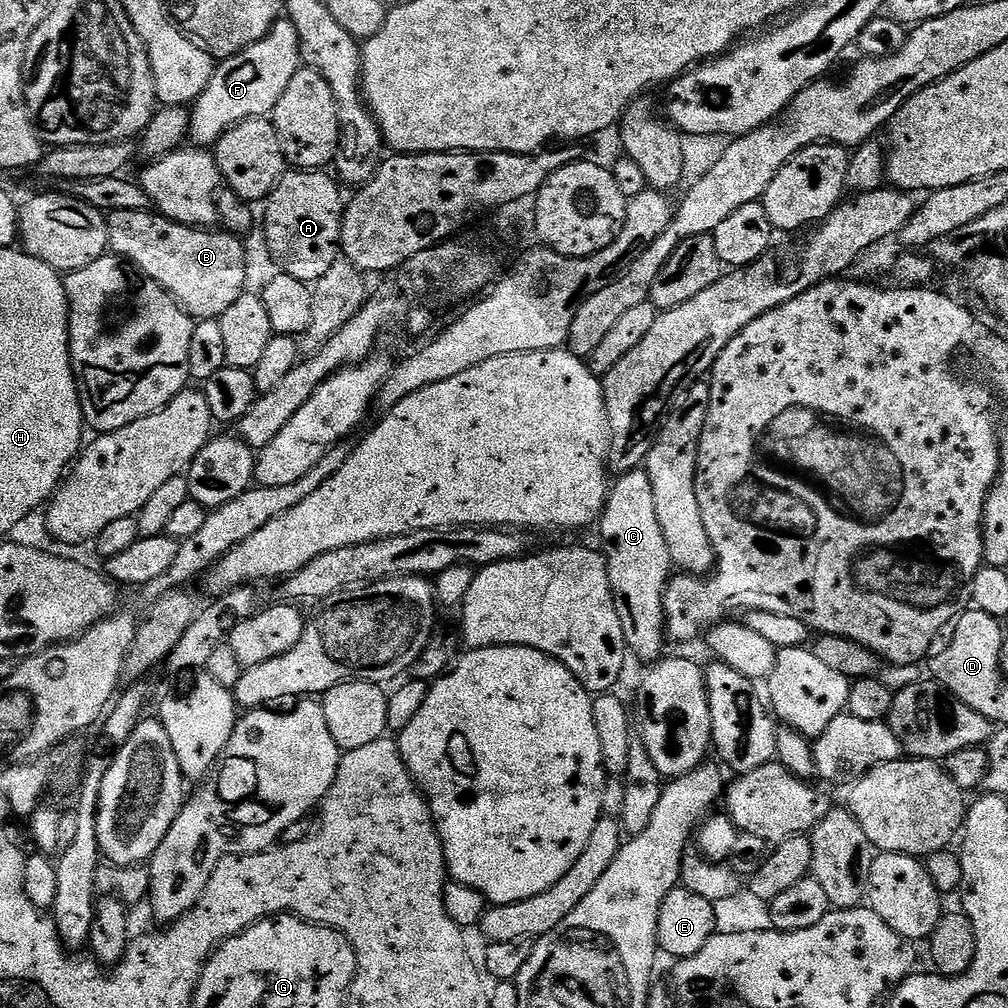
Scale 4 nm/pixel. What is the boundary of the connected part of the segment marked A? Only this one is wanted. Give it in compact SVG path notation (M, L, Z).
M324 170L285 171L266 200L264 240L268 243L268 252L280 272L298 278L305 286L322 278L341 255L340 224L344 220L345 205L342 200L340 204L341 185L328 174Z

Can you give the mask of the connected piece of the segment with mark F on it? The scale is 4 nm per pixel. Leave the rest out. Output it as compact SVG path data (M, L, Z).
M281 18L258 42L238 54L221 59L205 90L190 108L190 140L196 146L212 146L243 120L267 117L278 106L278 98L286 94L290 78L302 67L300 43L287 18Z

